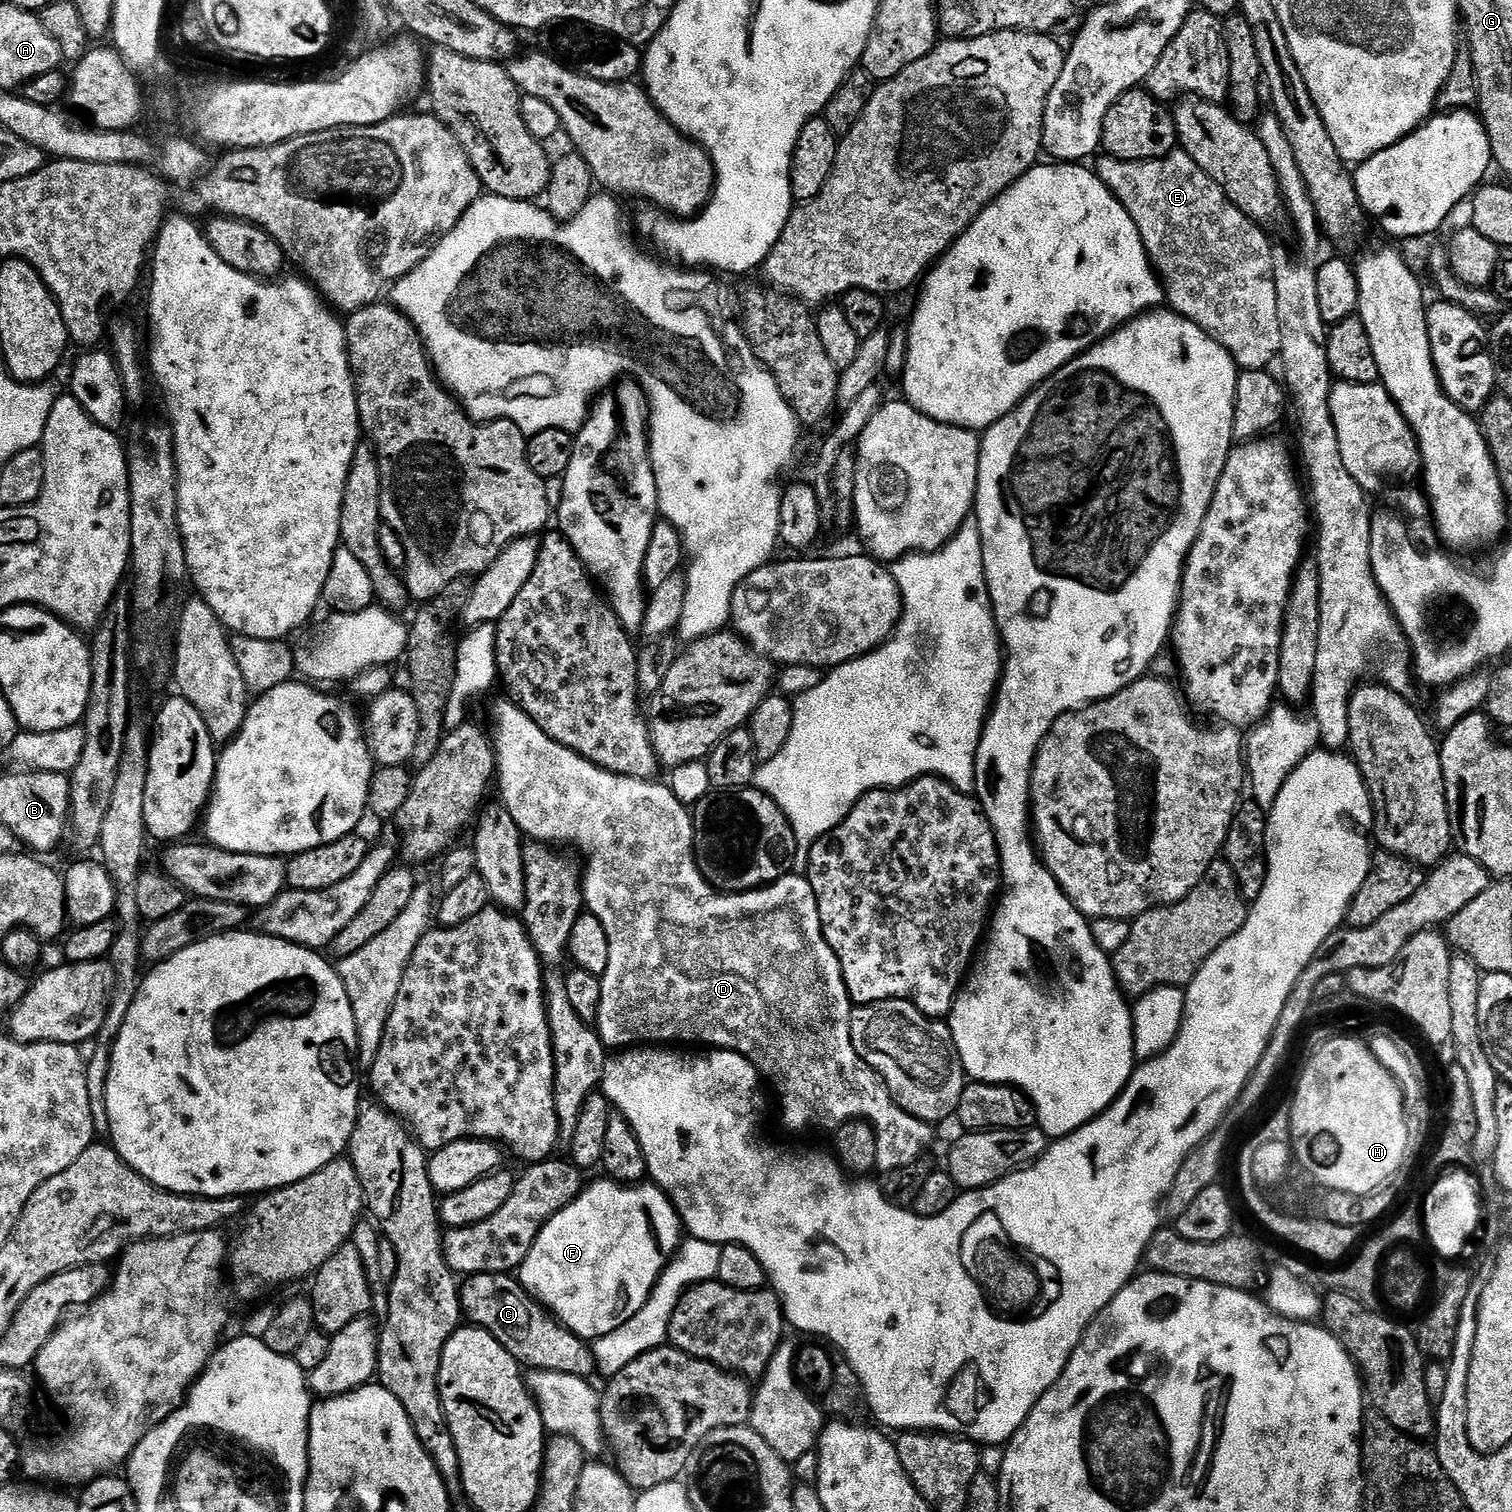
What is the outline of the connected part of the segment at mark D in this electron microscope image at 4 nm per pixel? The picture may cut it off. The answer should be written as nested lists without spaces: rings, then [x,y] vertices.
[[[503,698],[492,708],[492,728],[490,739],[496,756],[495,783],[500,783],[499,799],[510,810],[521,833],[529,841],[545,846],[573,844],[588,859],[582,870],[582,904],[606,930],[608,939],[608,965],[600,976],[600,1001],[596,1011],[594,1029],[608,1050],[627,1050],[633,1046],[668,1046],[671,1040],[681,1040],[684,1044],[708,1044],[709,1049],[737,1052],[755,1066],[757,1073],[765,1081],[772,1083],[774,1091],[780,1095],[780,1120],[792,1132],[804,1132],[807,1128],[829,1128],[835,1130],[851,1120],[862,1120],[871,1124],[876,1135],[876,1168],[881,1173],[898,1170],[907,1164],[917,1163],[920,1156],[932,1144],[933,1125],[926,1120],[914,1118],[909,1112],[896,1107],[896,1101],[884,1087],[879,1074],[858,1055],[852,1041],[852,1017],[854,1005],[848,996],[844,975],[840,969],[834,950],[826,942],[824,927],[818,914],[818,902],[810,886],[807,875],[785,874],[773,884],[762,888],[752,888],[748,892],[723,893],[716,891],[704,881],[704,875],[696,864],[692,812],[678,798],[674,798],[667,783],[656,784],[652,780],[636,780],[632,776],[619,776],[591,764],[565,744],[559,744],[541,730],[531,718],[511,699]]]

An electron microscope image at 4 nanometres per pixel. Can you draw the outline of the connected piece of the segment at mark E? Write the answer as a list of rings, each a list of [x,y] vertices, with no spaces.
[[[1183,150],[1160,160],[1119,160],[1104,154],[1094,171],[1134,218],[1144,250],[1164,289],[1171,311],[1194,322],[1206,335],[1226,349],[1237,369],[1264,370],[1280,354],[1282,330],[1278,326],[1278,298],[1274,290],[1274,251],[1257,221],[1250,219]]]

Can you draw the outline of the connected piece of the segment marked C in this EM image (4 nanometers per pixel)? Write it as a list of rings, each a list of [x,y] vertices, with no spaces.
[[[479,1272],[477,1276],[469,1276],[459,1285],[460,1290],[460,1310],[463,1319],[467,1321],[469,1325],[486,1330],[494,1338],[498,1338],[498,1342],[502,1342],[502,1346],[506,1351],[513,1356],[517,1362],[520,1363],[525,1369],[535,1370],[537,1372],[561,1372],[562,1374],[572,1374],[574,1376],[583,1376],[585,1378],[591,1377],[591,1372],[595,1373],[597,1371],[596,1360],[592,1356],[592,1350],[589,1341],[582,1340],[580,1337],[576,1336],[568,1328],[565,1328],[563,1324],[557,1322],[541,1305],[537,1304],[527,1292],[524,1291],[523,1286],[521,1286],[519,1279],[513,1278],[511,1275],[505,1274],[503,1272]]]

